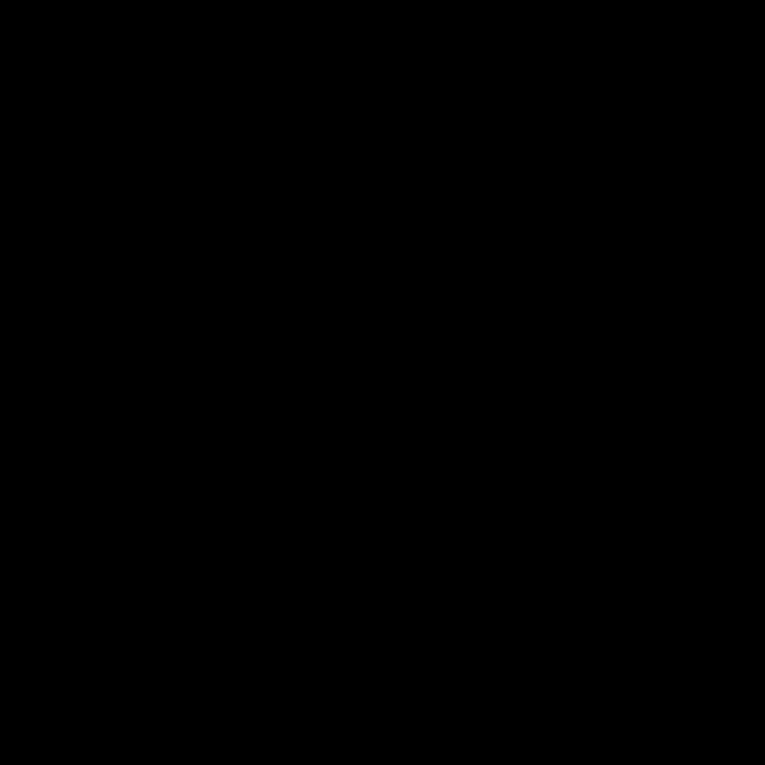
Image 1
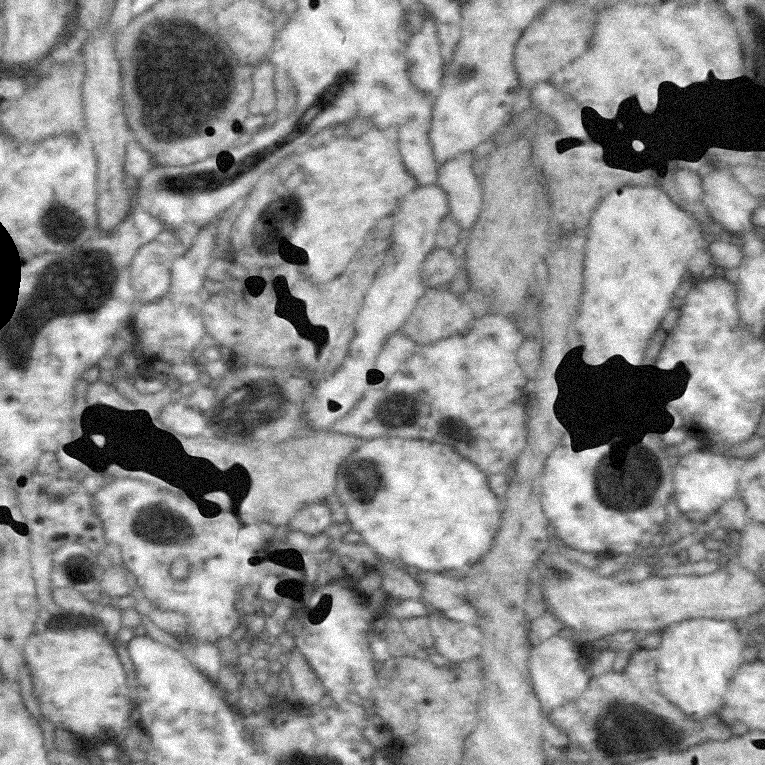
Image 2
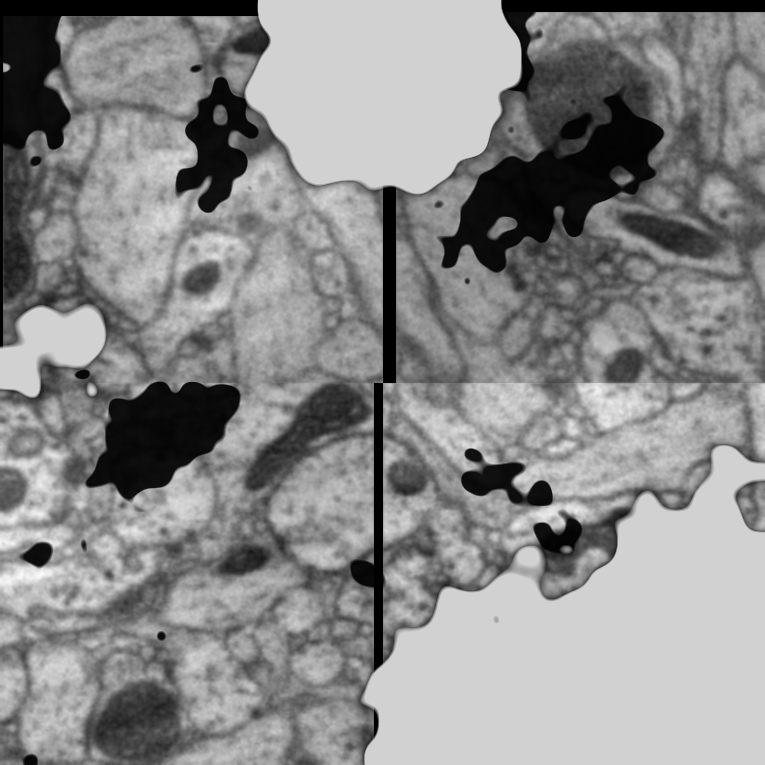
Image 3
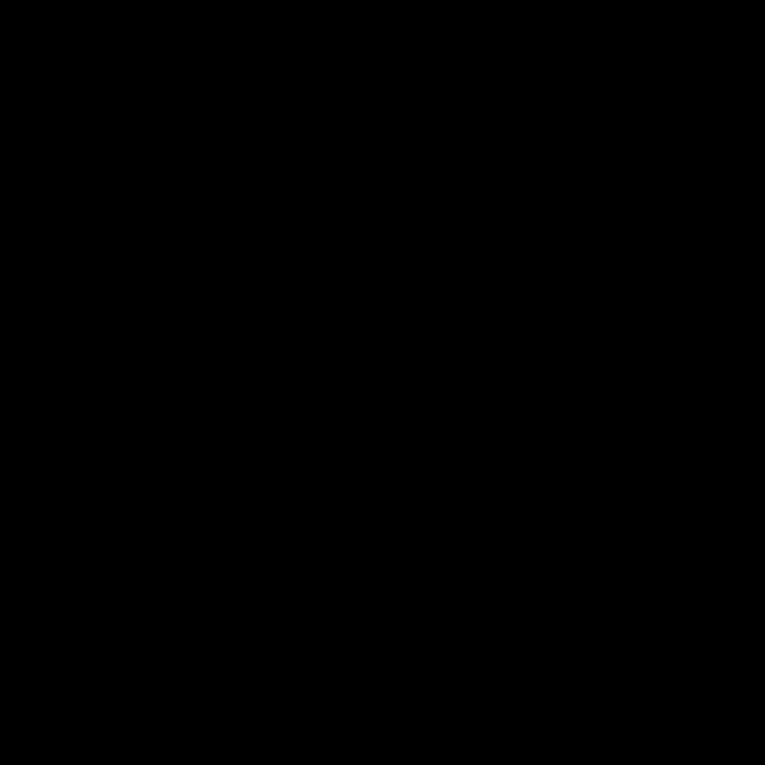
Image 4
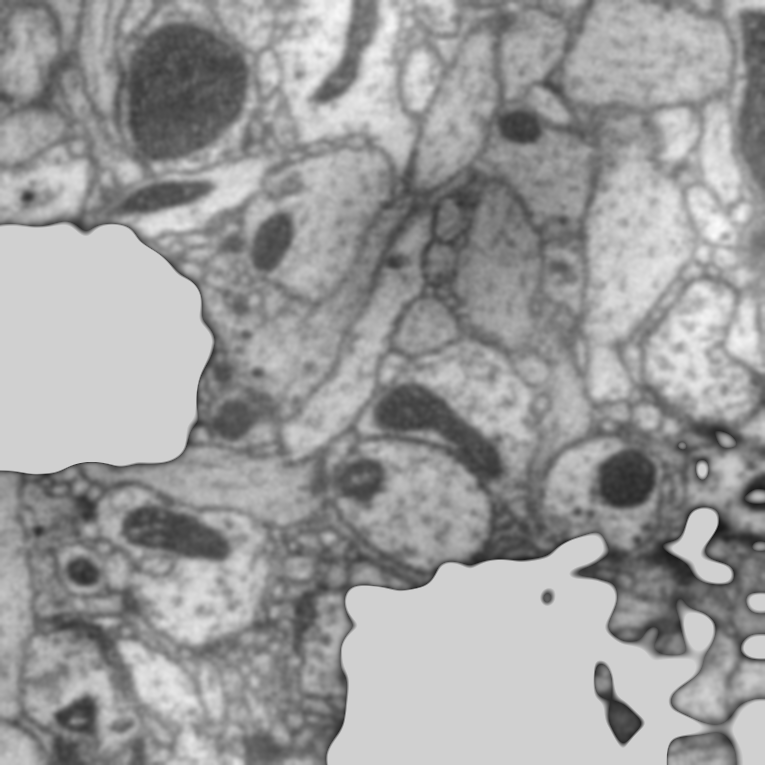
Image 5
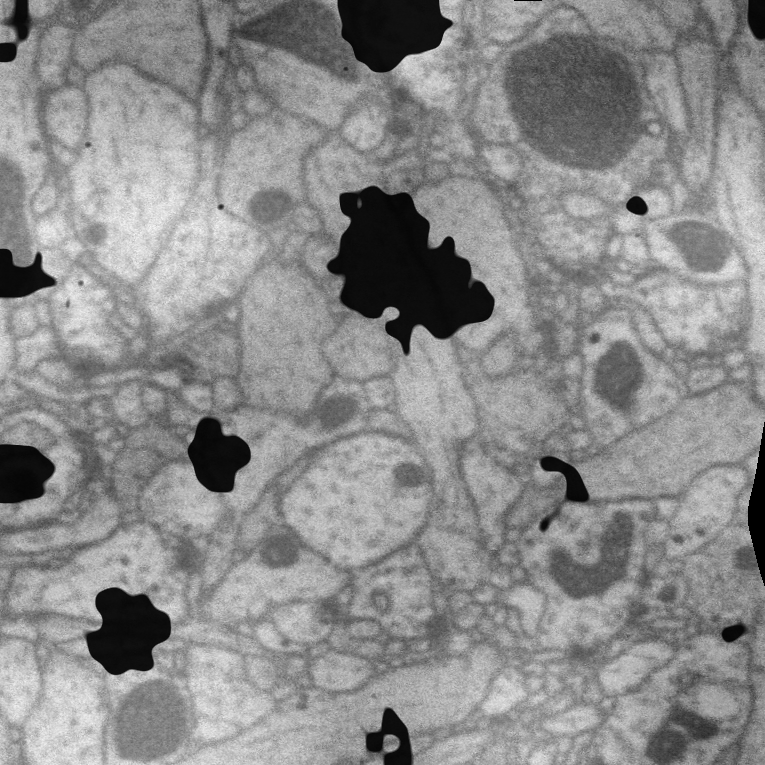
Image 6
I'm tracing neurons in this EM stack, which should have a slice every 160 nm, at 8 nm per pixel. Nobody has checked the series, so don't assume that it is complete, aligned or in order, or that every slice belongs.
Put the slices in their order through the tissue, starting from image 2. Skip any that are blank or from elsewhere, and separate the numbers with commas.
2, 5, 3, 6

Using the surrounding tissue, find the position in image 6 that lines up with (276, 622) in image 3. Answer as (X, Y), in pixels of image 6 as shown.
(285, 623)

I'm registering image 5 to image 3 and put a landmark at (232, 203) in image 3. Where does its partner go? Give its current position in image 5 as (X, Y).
(534, 188)

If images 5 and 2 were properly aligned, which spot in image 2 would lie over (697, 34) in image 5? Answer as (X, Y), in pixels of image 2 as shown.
(697, 34)

